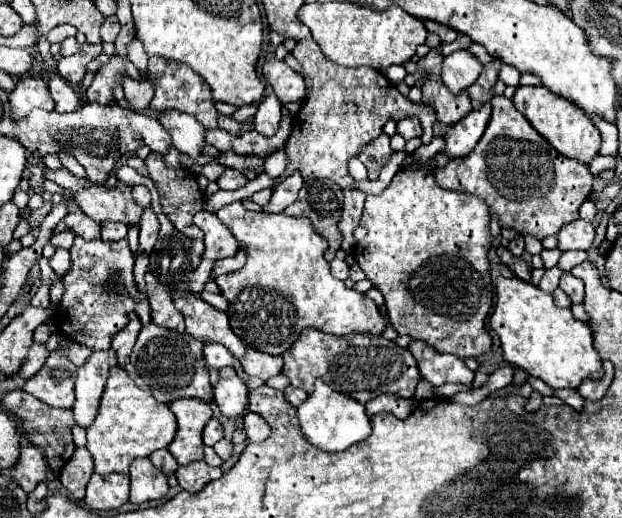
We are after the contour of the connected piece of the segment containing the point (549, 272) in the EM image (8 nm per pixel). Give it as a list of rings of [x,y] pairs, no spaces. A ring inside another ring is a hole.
[[[552,267],[552,269],[546,269],[542,281],[540,281],[540,289],[546,291],[546,293],[552,293],[556,287],[558,287],[558,281],[560,281],[560,275],[564,271],[560,267]]]

